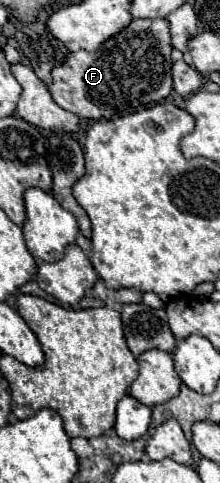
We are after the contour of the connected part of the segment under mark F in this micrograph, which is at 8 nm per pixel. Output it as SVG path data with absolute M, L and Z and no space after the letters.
M167 18L131 20L127 28L111 36L95 52L79 50L51 70L51 98L79 118L101 120L111 114L139 112L149 104L163 102L171 92L171 34Z

